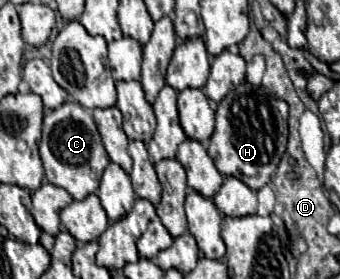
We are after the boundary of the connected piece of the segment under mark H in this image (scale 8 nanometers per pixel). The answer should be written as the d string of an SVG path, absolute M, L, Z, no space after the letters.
M243 81L231 89L219 103L215 111L215 131L209 139L209 155L221 175L235 175L251 189L259 189L271 181L277 165L287 147L287 121L289 105L267 93L263 87L253 87Z

